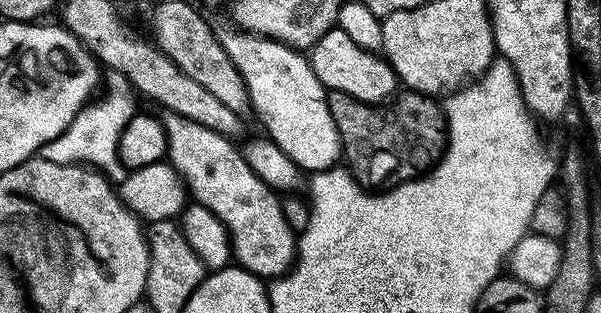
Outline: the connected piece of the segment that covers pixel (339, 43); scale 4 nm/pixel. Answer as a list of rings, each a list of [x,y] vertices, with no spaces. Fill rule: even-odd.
[[[332,28],[324,32],[310,47],[309,61],[317,80],[327,90],[345,92],[345,96],[372,104],[386,103],[396,93],[397,77],[385,57],[361,48],[361,44],[353,44],[353,40],[349,40],[341,29]]]

